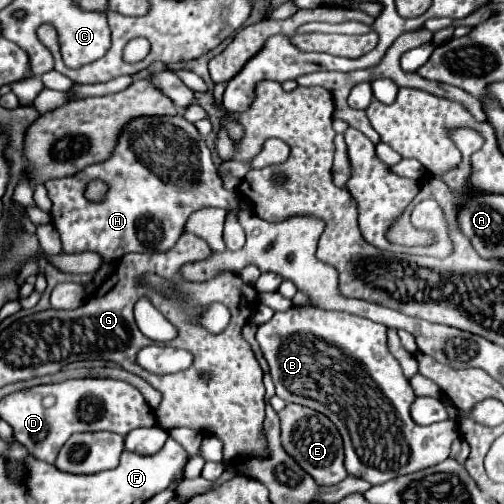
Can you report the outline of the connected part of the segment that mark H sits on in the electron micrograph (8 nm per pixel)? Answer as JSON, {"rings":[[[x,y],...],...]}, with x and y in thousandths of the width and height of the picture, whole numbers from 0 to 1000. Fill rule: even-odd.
{"rings":[[[272,230],[248,246],[236,262],[236,278],[208,321],[181,325],[177,333],[133,349],[89,361],[93,385],[105,401],[101,437],[121,464],[125,496],[181,496],[196,500],[212,520],[232,520],[256,500],[323,500],[335,496],[351,472],[363,464],[363,444],[371,429],[395,413],[427,409],[442,417],[462,417],[474,409],[466,381],[446,377],[431,333],[419,317],[419,298],[407,290],[391,254],[363,230]],[[181,357],[200,357],[212,365],[208,389],[188,401],[169,393],[169,373]]]}

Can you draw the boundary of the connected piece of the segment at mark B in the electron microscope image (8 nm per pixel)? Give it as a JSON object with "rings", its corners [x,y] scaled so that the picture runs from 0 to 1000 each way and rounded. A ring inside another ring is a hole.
{"rings":[[[581,607],[569,619],[546,619],[534,639],[510,651],[506,671],[538,730],[550,786],[565,798],[585,798],[645,821],[673,849],[685,885],[685,929],[696,944],[720,948],[744,964],[800,940],[843,933],[859,921],[875,921],[891,905],[895,877],[911,869],[907,841],[895,833],[851,845],[831,845],[815,833],[812,806],[823,782],[792,718],[768,690],[768,647],[760,643],[688,619]]]}

